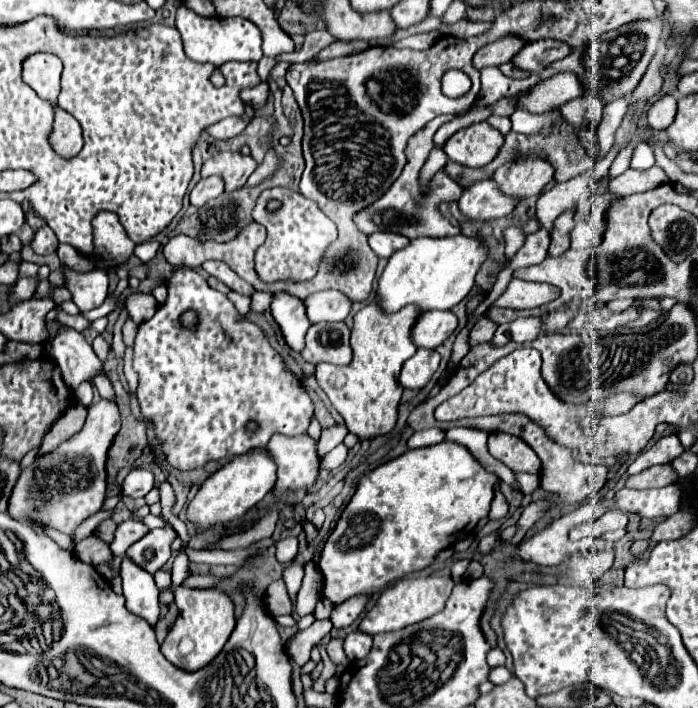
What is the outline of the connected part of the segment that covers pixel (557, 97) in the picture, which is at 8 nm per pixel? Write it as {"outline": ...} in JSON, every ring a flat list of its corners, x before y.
{"outline":[[562,72,554,74,546,80,542,80,538,86,534,86,532,92,520,98,518,106,530,110,530,112,544,112,550,108,560,108,560,104,576,98,574,94,582,94,584,86,578,82,576,74]]}

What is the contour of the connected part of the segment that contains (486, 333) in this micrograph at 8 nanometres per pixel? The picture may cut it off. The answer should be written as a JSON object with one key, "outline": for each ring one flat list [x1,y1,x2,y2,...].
{"outline":[[480,318,480,320,472,326,470,336,468,336,468,342,470,342,472,346,476,346,476,344,480,344,480,342,488,342,488,340,494,336,496,328,498,328,498,326,496,326,492,320]]}

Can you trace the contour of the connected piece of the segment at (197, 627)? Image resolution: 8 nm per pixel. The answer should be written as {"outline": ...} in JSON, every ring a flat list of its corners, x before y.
{"outline":[[178,586,174,590,176,606,180,610,172,630,168,632,166,640,160,646,160,652,170,660,176,668,182,668,186,672,202,670,202,666,208,666,222,650,226,640,230,638,234,630,234,606,226,594,220,590,208,588,208,590,192,590]]}

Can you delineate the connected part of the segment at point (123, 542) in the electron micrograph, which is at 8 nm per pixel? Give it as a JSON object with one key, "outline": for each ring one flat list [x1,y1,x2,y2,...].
{"outline":[[130,518,130,520,120,522,118,528,116,528,116,534,114,534,114,540,112,540,112,544,110,544,112,554,114,554,114,556,124,556,126,550,128,550,134,542,138,542,142,536,146,536,146,534,148,534,148,528,146,528,140,520]]}

